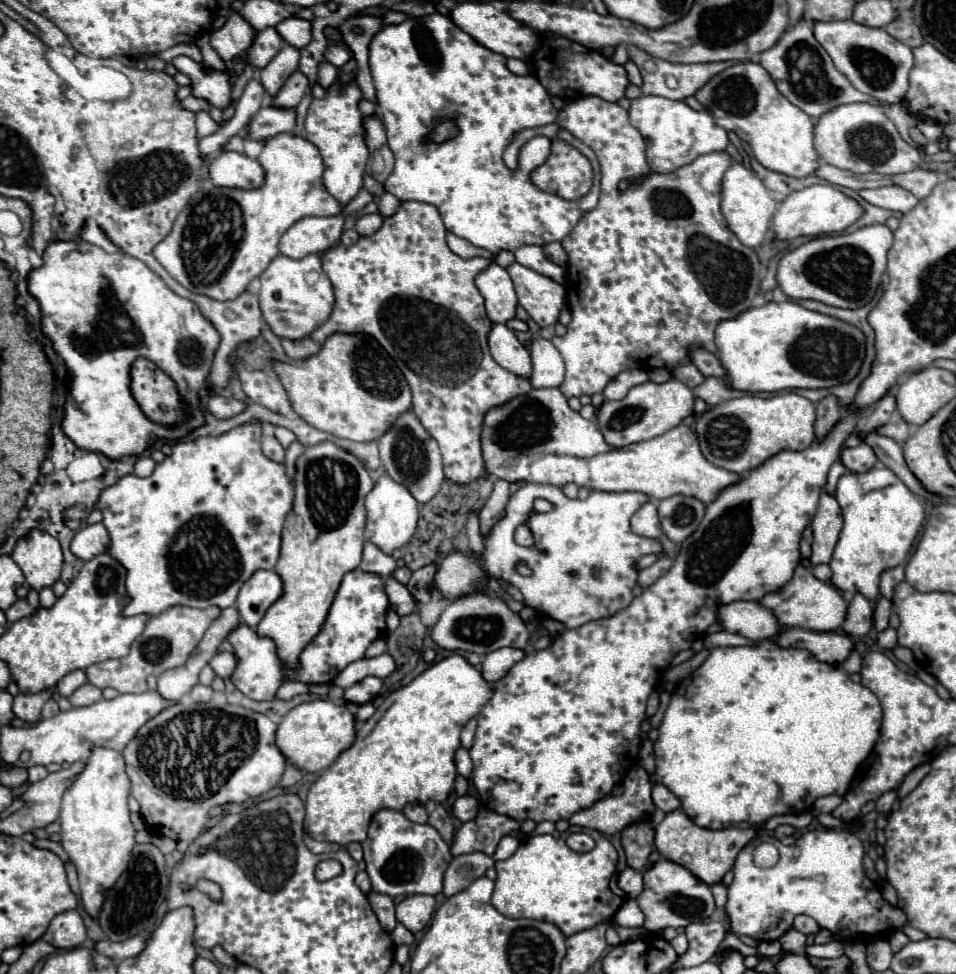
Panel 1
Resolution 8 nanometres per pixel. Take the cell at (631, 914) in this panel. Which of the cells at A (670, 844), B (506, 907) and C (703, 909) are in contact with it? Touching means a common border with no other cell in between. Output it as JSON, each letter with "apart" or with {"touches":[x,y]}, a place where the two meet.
{"A":"apart","B":{"touches":[618,908]},"C":{"touches":[641,910]}}

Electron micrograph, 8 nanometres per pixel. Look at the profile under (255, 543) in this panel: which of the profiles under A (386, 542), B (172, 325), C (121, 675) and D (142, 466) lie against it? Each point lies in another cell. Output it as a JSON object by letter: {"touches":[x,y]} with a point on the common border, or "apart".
{"A":"apart","B":{"touches":[179,440]},"C":{"touches":[186,606]},"D":{"touches":[146,476]}}

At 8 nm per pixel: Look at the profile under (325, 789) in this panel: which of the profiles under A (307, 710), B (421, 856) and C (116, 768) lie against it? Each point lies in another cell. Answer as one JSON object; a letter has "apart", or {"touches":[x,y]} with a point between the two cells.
{"A":{"touches":[336,758]},"B":{"touches":[373,816]},"C":"apart"}

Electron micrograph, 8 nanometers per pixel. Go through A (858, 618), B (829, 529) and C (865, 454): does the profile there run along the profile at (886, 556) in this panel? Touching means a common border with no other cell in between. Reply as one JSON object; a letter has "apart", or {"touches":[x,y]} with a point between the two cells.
{"A":{"touches":[864,597]},"B":{"touches":[841,527]},"C":{"touches":[860,473]}}

